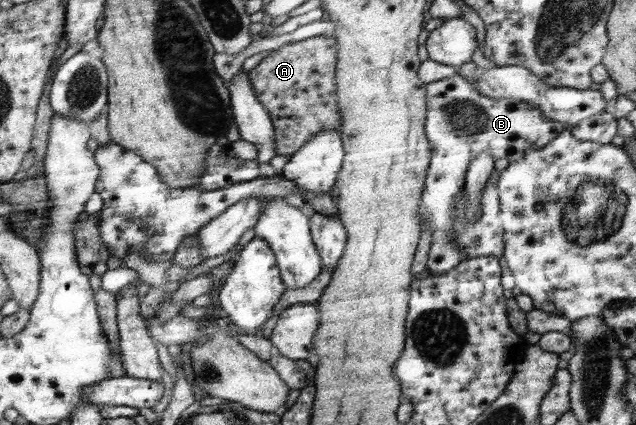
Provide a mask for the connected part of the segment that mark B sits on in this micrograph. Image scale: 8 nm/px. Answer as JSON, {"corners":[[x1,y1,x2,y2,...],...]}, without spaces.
{"corners":[[458,73,425,84,425,88,425,135,432,145,432,162,428,167,424,195,421,196,419,216,420,219,427,219,432,230,432,244,426,267,436,274,453,270,468,259,466,248,462,248,453,239,453,227,458,219,457,196,465,187,465,175,470,163,478,155,490,155,494,161,507,159,514,162,524,158,530,150,549,145,566,130,571,130,571,135,579,141,592,141,602,145,612,145,617,134,616,119,606,111,582,120,573,128,566,128,564,124,546,119,532,103,512,98,492,99,482,95]]}

